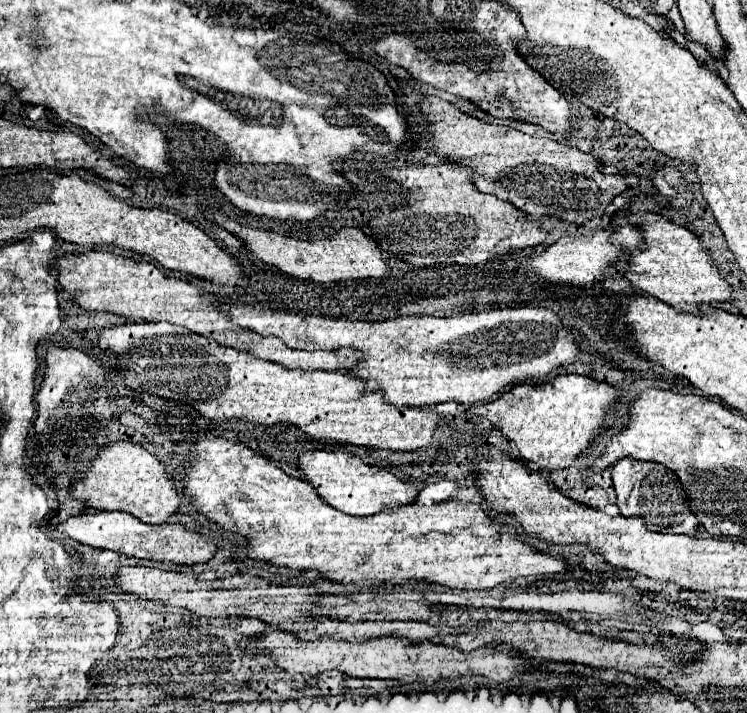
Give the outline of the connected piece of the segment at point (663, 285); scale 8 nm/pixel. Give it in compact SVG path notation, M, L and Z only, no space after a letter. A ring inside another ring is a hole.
M637 212L631 222L643 226L643 236L647 242L645 252L631 252L629 258L625 258L629 262L627 278L633 282L633 286L661 302L675 306L677 310L685 308L689 312L699 312L699 308L705 304L715 306L731 298L731 286L721 278L719 264L711 258L711 254L691 230L651 212Z

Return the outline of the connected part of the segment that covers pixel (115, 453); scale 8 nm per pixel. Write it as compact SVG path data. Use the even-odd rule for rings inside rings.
M113 442L99 450L89 472L81 474L73 484L71 494L97 510L121 510L147 524L165 524L181 506L173 476L167 474L165 468L167 464L143 446L133 442Z

